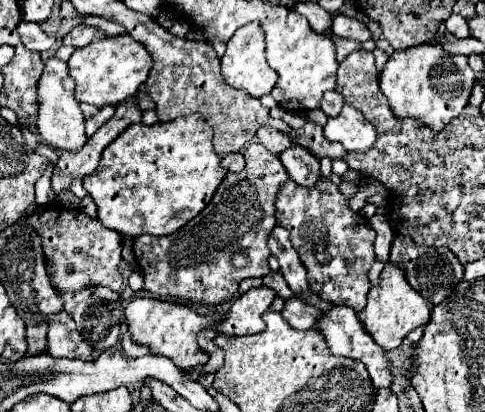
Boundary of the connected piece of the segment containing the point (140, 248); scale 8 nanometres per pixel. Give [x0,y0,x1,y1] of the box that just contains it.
[132,144,288,306]

